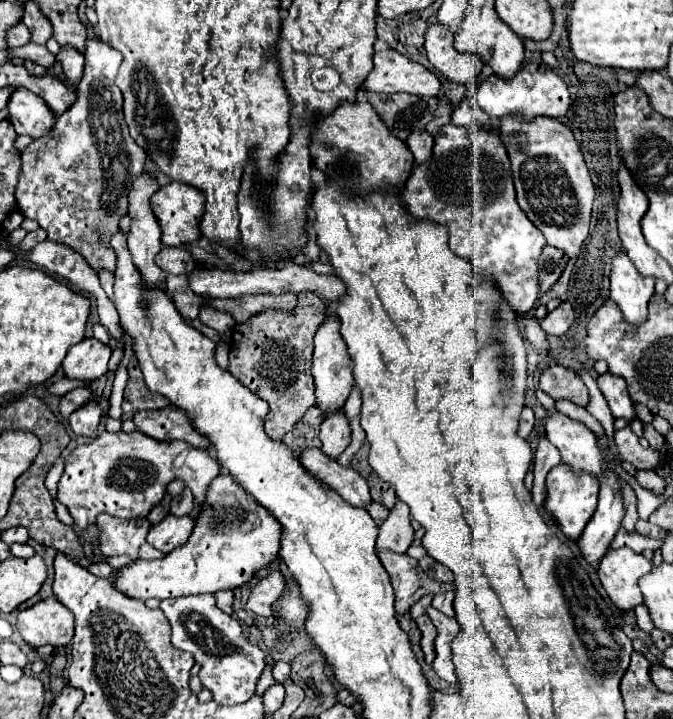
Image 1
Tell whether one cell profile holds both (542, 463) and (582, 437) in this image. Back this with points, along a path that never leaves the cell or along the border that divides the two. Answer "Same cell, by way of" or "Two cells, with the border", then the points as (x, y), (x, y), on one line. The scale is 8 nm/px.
Two cells, with the border (545, 437), (554, 446), (556, 446), (556, 448), (558, 448), (561, 454), (561, 461)

